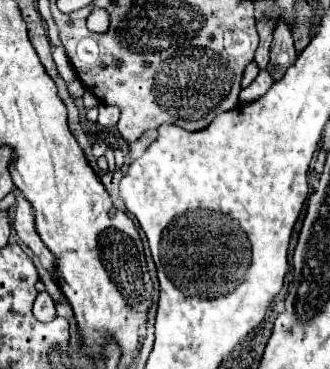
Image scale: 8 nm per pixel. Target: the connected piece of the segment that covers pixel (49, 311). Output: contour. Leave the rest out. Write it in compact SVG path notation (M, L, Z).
M41 292L37 296L35 306L33 306L33 314L35 314L37 320L53 320L57 316L55 302L53 302L53 298L47 292Z

